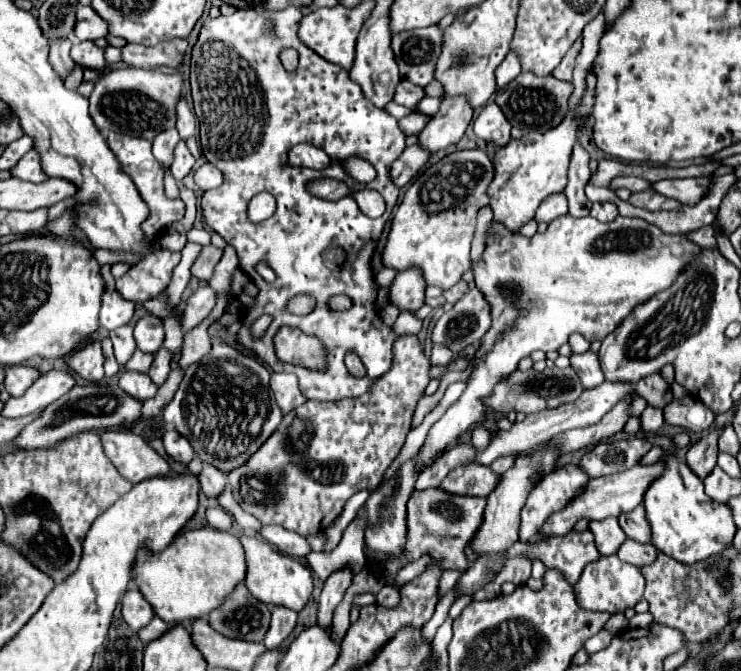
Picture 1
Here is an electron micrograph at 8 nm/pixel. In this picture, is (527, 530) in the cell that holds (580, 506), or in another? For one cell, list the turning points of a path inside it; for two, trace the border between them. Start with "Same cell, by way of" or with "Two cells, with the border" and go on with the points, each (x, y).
Two cells, with the border (538, 536), (539, 529), (545, 524), (545, 521), (554, 512), (562, 511), (575, 497), (578, 497), (585, 491), (590, 479)

